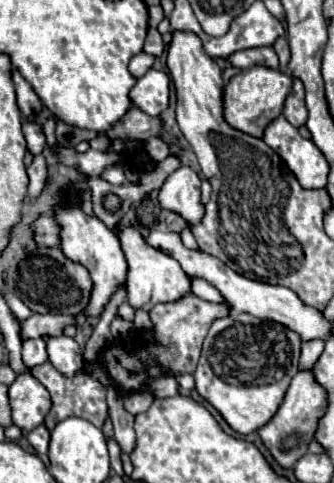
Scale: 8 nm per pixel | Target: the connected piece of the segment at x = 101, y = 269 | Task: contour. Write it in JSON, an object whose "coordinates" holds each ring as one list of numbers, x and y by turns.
{"coordinates":[[57,204,57,206,53,206,53,218,57,218,57,224,61,228,59,230,59,236,61,236,59,246,65,252,65,256,69,260,85,266,91,274,93,294,91,294,89,306,85,308,85,314,99,316,103,312,103,306,107,304,109,296,115,292,115,288,119,284,125,284,127,262,125,262,121,244,119,244,117,236,113,232,109,232,109,228,101,220,97,220,95,216,87,216,81,208,65,208,65,206]]}

